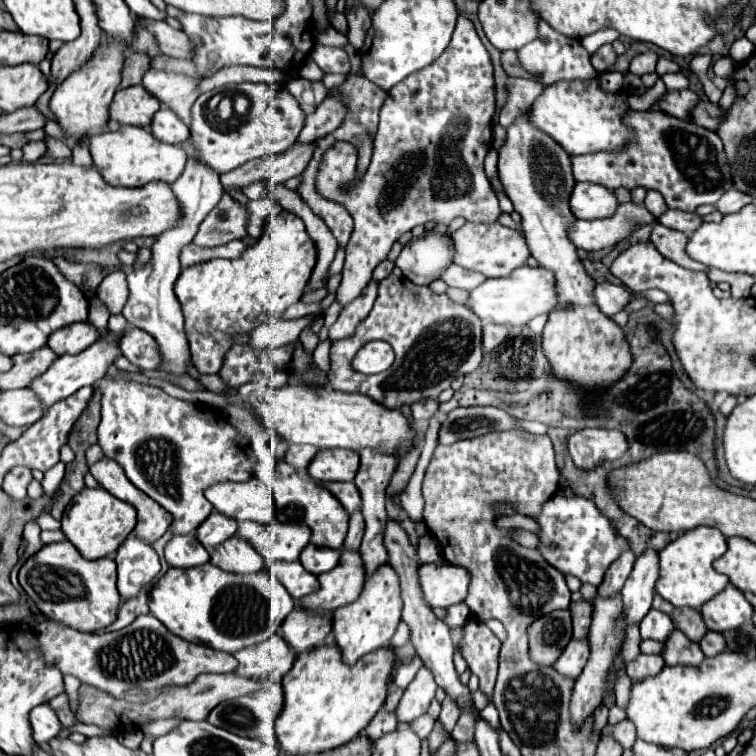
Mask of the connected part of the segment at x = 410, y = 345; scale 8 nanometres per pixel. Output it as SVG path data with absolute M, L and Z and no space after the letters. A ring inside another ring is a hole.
M388 275L386 279L380 281L376 303L374 303L372 311L368 313L368 317L362 319L362 323L358 323L358 329L354 329L354 335L350 335L350 339L342 339L342 341L332 343L332 349L330 349L330 385L336 391L362 393L362 395L368 395L386 407L400 409L400 405L404 405L404 403L412 405L418 399L438 397L444 389L450 387L450 383L456 377L476 371L480 361L482 361L482 323L480 323L478 315L474 315L474 311L470 311L464 305L454 303L448 295L436 295L430 287L414 285L406 277ZM376 339L392 345L392 349L396 353L392 367L378 373L378 375L362 375L358 371L354 371L352 359L358 353L358 349L364 343L376 341Z

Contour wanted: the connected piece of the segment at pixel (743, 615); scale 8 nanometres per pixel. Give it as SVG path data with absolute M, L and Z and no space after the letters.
M730 583L722 593L718 593L714 599L706 601L704 607L700 609L700 613L710 631L724 633L728 629L736 629L742 623L750 621L754 609L746 601L744 593Z

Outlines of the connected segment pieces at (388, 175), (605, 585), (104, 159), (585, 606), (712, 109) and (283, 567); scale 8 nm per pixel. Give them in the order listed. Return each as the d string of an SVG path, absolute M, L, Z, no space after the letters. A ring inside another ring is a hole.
M460 15L446 51L430 67L408 75L408 79L388 91L388 97L380 109L380 125L372 143L372 161L366 173L362 177L356 175L356 149L350 143L336 143L324 155L316 177L316 187L326 199L342 203L354 219L354 231L350 235L350 243L346 245L342 283L336 295L342 305L348 305L360 295L372 279L374 267L390 253L392 243L412 227L428 221L448 225L456 217L464 217L472 223L494 223L498 219L498 199L484 173L484 157L492 141L494 109L494 75L490 55L474 25Z
M630 549L622 551L622 555L608 567L606 579L598 587L600 595L606 595L608 597L608 595L618 593L624 587L624 581L628 579L628 575L630 575L630 571L634 567L634 561L636 561L636 557L634 557L634 553Z
M122 127L114 133L92 135L90 153L102 177L116 187L142 187L158 179L174 183L186 165L186 153L178 145L166 145L154 139L154 135L142 127Z
M586 599L576 601L570 605L570 613L574 623L574 639L584 639L592 623L592 605Z
M702 101L696 105L696 109L692 111L692 119L696 125L702 125L710 131L718 131L718 123L726 117L726 109L722 109L718 103L710 103L710 101Z
M278 561L270 567L270 571L282 581L282 585L290 591L294 601L300 601L304 595L310 595L310 593L318 591L318 587L320 587L316 575L308 573L302 567L302 563L298 563L298 561L292 561L292 563Z

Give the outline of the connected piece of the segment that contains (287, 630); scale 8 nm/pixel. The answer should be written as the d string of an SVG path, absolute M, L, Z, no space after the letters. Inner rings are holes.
M296 607L286 617L286 623L282 623L280 633L290 643L294 653L300 655L302 651L326 643L326 637L332 631L330 619L332 615L326 615L326 619L322 619L322 615L310 615L310 611L302 611L300 607Z

